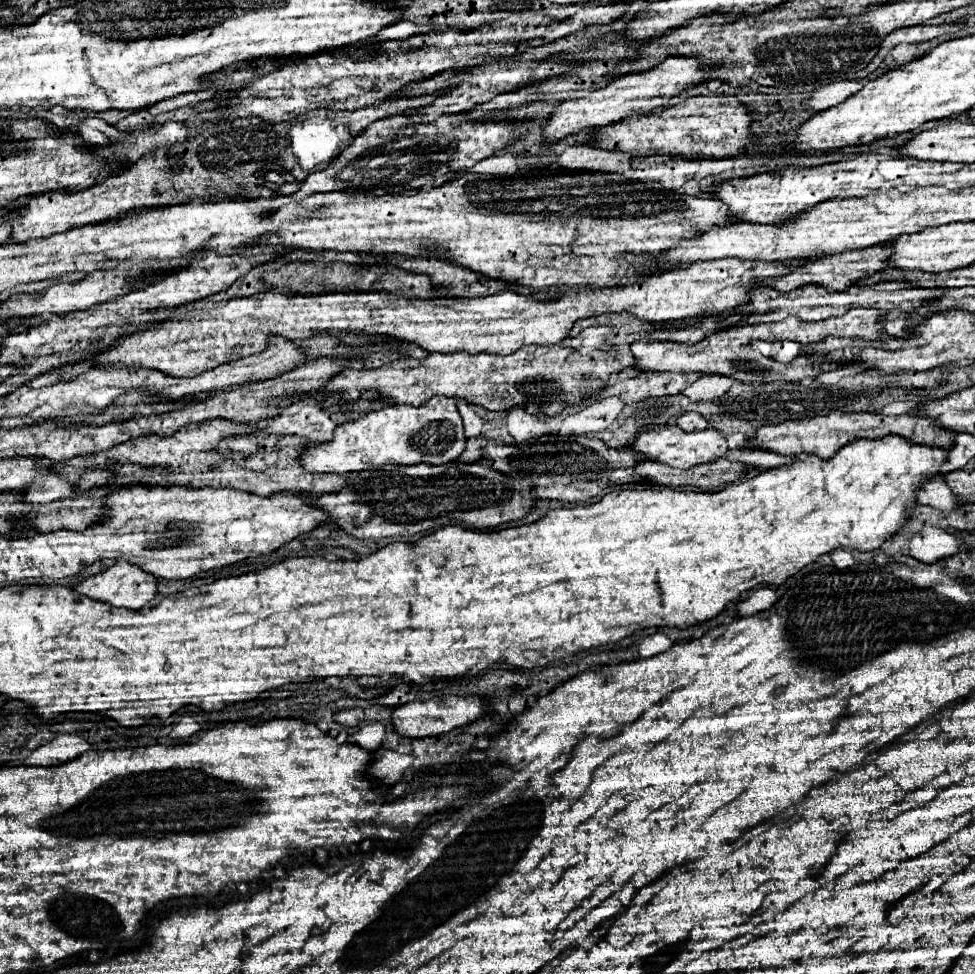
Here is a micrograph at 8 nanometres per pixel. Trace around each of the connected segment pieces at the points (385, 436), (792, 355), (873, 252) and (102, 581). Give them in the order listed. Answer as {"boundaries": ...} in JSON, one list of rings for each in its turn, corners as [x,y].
{"boundaries":[[[[435,396],[423,406],[393,406],[379,412],[369,412],[367,416],[341,424],[335,430],[335,438],[321,446],[309,446],[301,456],[301,466],[307,472],[327,472],[327,474],[347,474],[371,468],[381,468],[385,464],[447,464],[457,460],[465,450],[463,420],[457,412],[453,398]]],[[[789,340],[782,341],[781,348],[786,348],[786,351],[784,351],[785,352],[785,356],[783,356],[784,358],[781,358],[780,361],[786,363],[793,361],[798,356],[800,347],[801,345],[797,342]]],[[[871,246],[871,248],[865,248],[865,250],[845,250],[841,254],[817,258],[811,264],[805,264],[805,266],[795,268],[791,274],[787,274],[783,278],[765,280],[763,284],[771,286],[771,288],[775,288],[779,292],[791,292],[791,290],[797,290],[801,286],[807,286],[807,284],[813,284],[815,282],[815,284],[831,290],[831,292],[843,292],[849,286],[857,284],[861,278],[871,276],[875,272],[881,272],[885,268],[891,268],[891,264],[887,264],[887,256],[891,256],[891,248],[887,248],[887,246]]],[[[119,560],[107,572],[77,584],[75,590],[111,606],[137,610],[151,602],[157,594],[157,578],[141,566]]]]}

